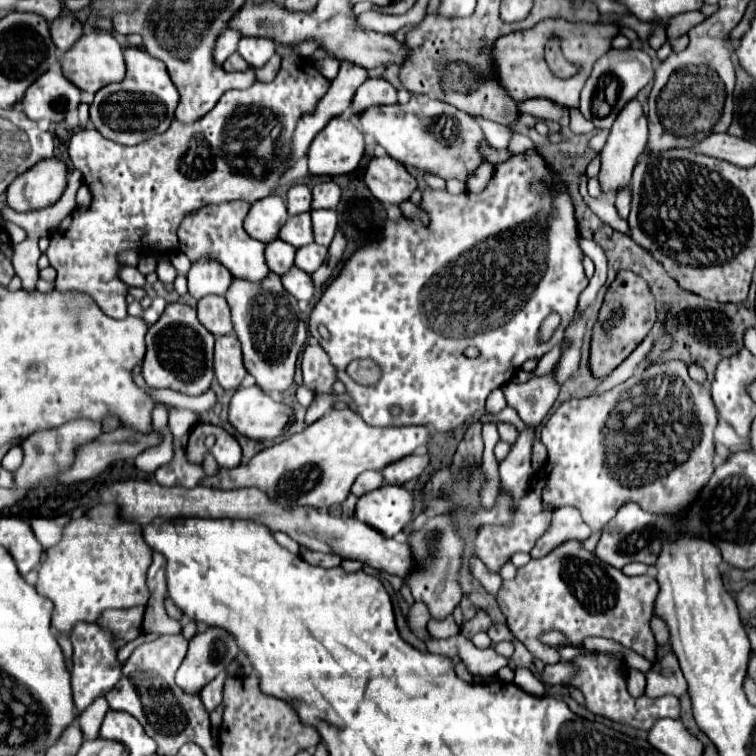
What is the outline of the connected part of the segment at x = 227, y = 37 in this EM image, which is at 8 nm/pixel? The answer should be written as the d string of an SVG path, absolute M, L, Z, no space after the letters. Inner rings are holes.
M225 29L225 31L219 35L219 39L217 39L217 43L215 43L215 51L213 51L213 59L215 59L217 65L223 65L223 61L225 61L231 53L237 51L239 39L241 39L241 35L237 35L233 29Z

